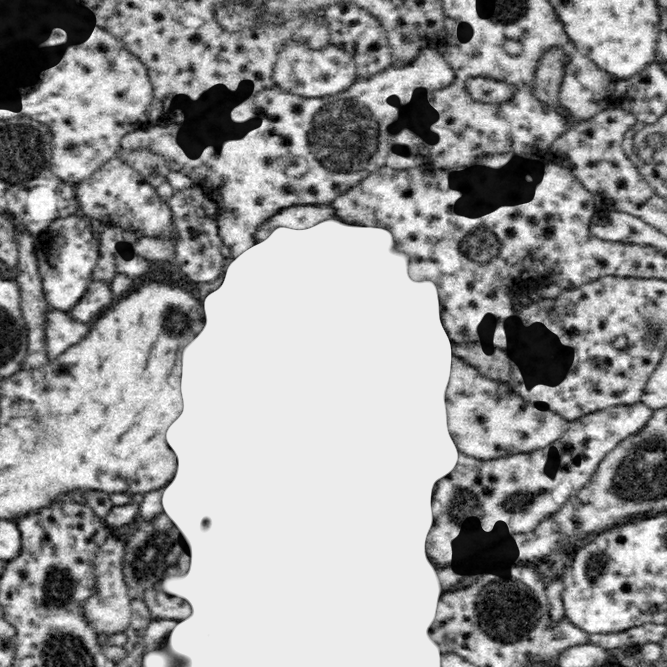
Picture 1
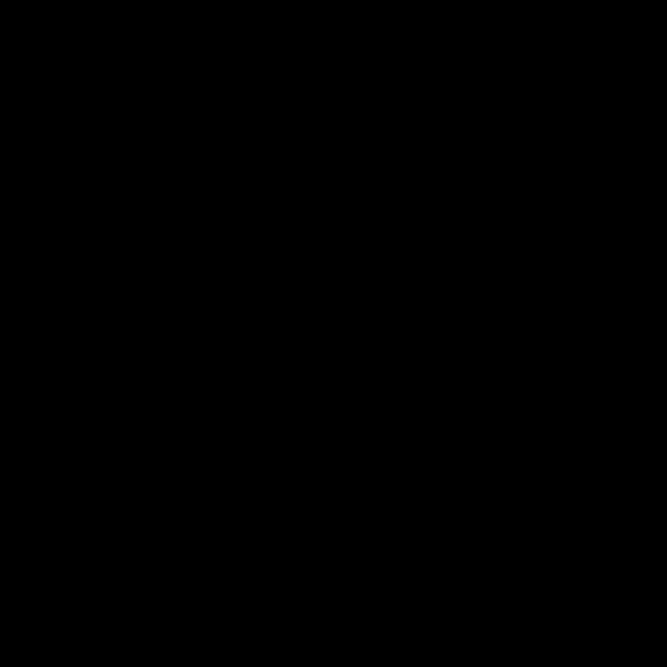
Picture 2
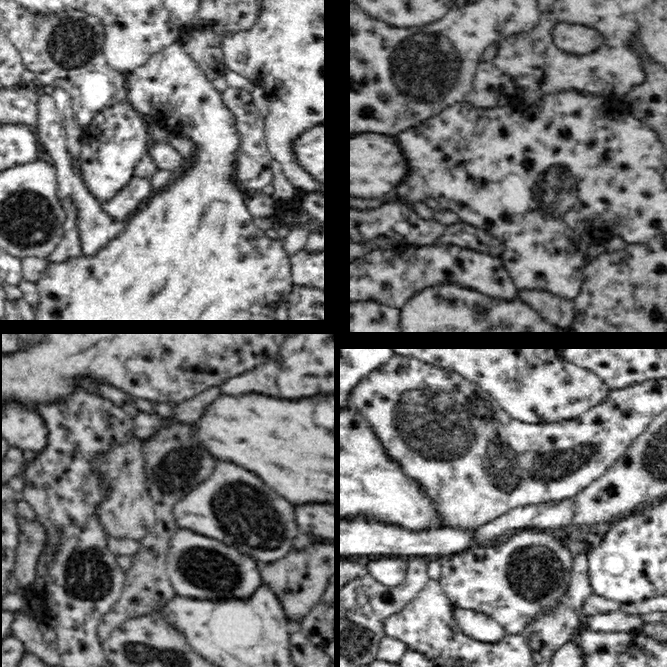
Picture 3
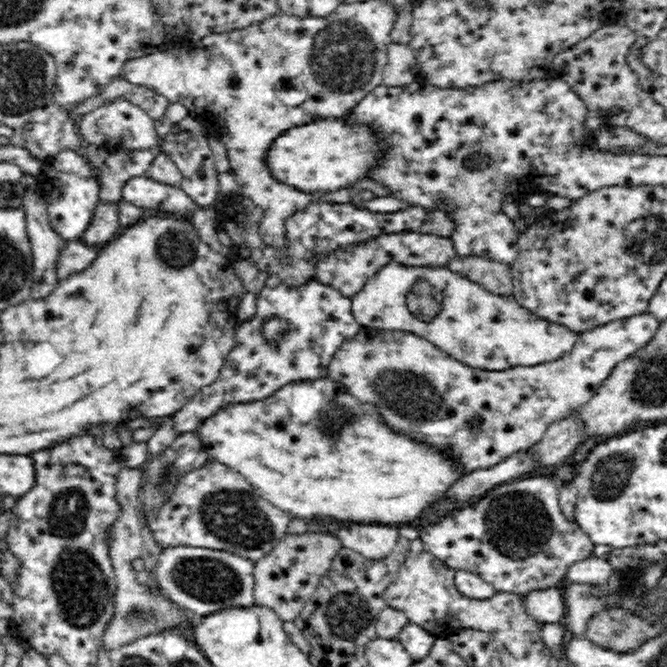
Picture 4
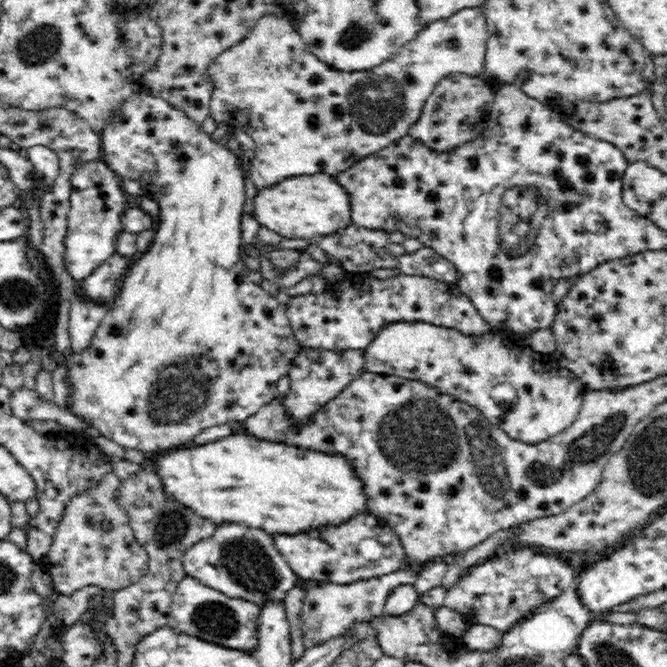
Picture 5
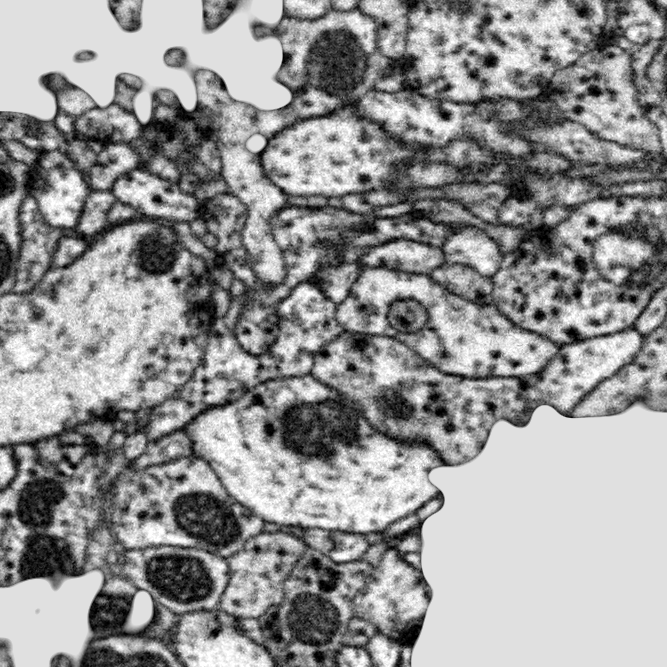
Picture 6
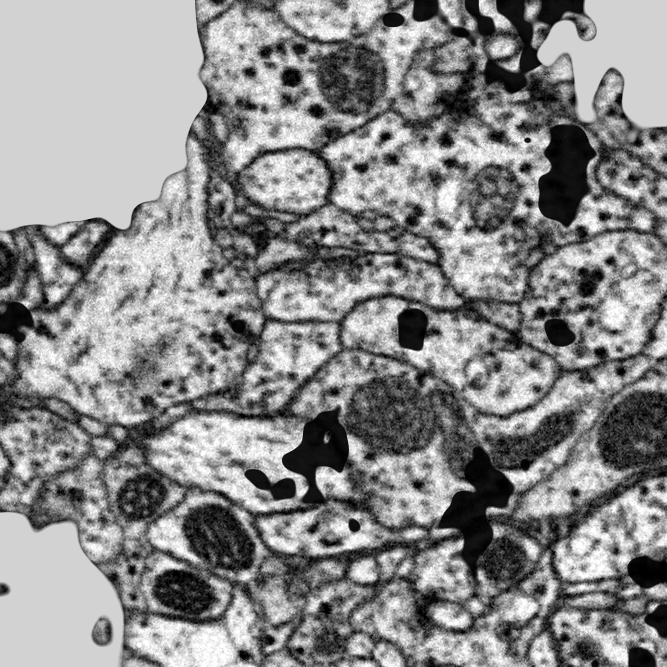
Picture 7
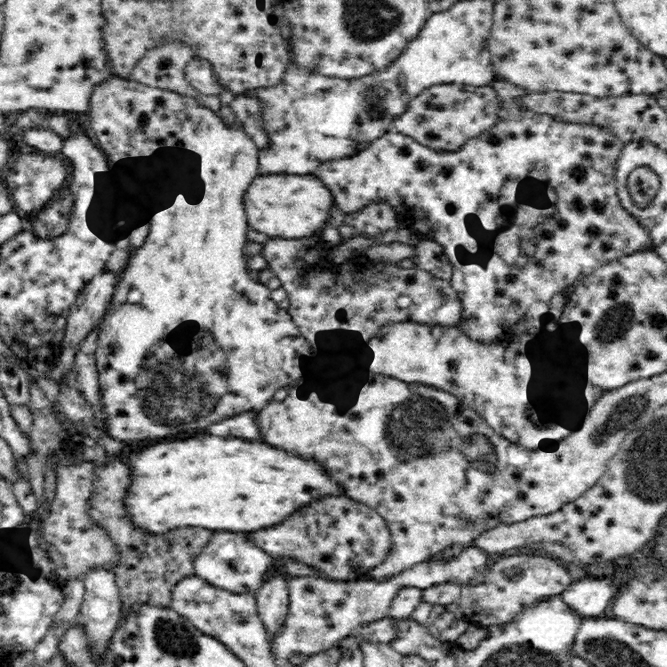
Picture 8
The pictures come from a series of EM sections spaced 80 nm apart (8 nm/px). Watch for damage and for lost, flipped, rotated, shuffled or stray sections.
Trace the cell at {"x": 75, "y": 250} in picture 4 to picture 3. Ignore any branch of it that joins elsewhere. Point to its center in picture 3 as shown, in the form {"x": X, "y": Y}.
{"x": 95, "y": 229}

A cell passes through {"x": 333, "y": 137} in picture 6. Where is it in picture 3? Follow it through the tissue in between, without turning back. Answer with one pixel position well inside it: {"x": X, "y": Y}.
{"x": 367, "y": 166}

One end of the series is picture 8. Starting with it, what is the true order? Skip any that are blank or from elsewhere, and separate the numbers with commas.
8, 5, 7, 3, 1, 4, 6

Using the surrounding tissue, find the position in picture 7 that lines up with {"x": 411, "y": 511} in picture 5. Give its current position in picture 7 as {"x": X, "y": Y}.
{"x": 380, "y": 486}

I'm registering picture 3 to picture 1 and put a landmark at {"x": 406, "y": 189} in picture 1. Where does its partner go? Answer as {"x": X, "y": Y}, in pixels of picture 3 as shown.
{"x": 484, "y": 127}

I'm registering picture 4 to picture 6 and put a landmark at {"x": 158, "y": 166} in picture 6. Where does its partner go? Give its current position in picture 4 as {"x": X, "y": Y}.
{"x": 170, "y": 170}

